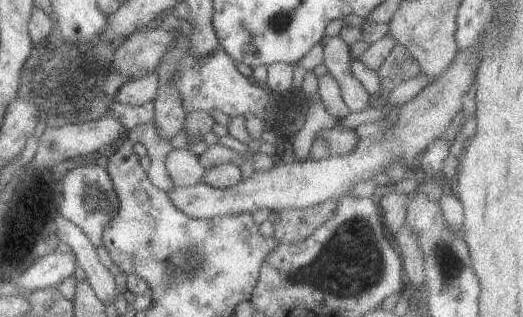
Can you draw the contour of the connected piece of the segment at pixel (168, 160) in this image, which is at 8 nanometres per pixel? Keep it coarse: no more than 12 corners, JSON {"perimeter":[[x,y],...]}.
{"perimeter":[[189,147],[168,151],[174,187],[200,182],[205,171]]}

